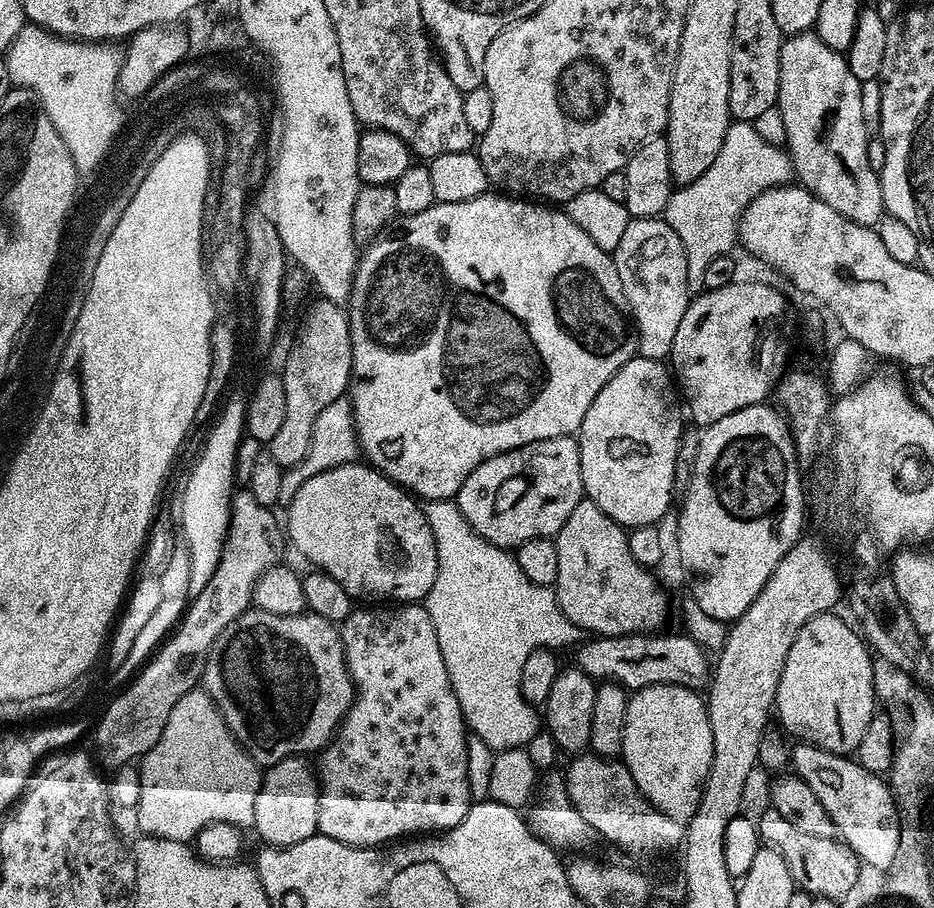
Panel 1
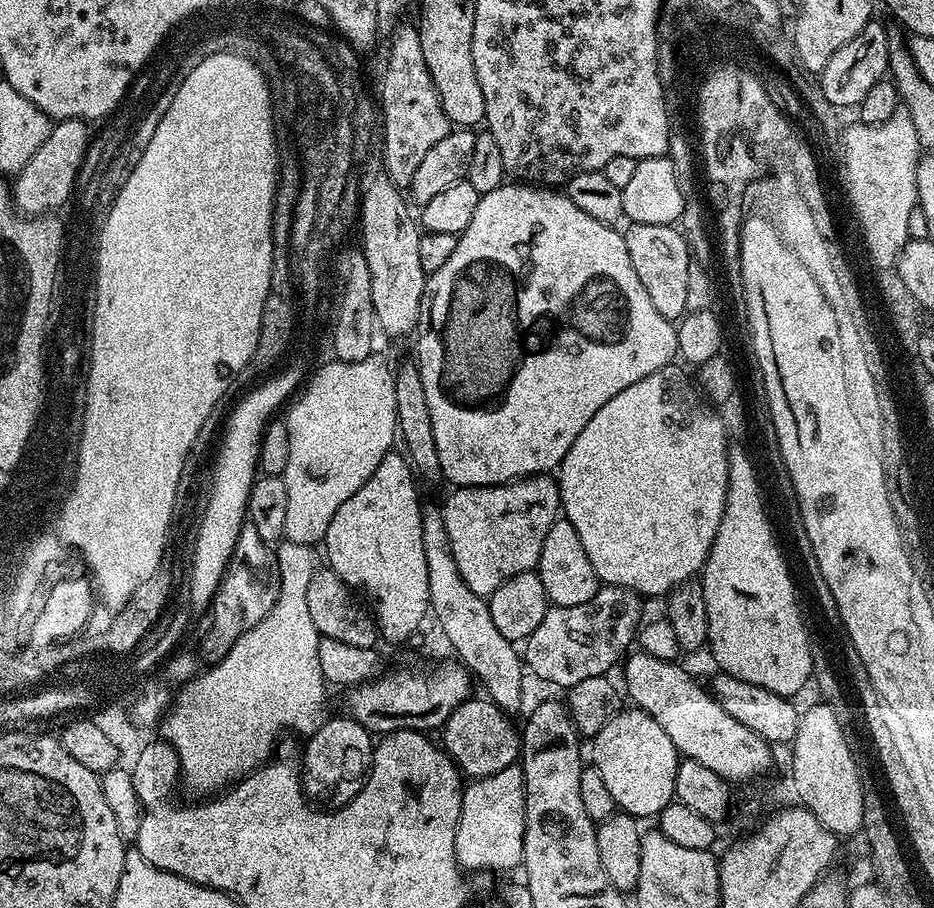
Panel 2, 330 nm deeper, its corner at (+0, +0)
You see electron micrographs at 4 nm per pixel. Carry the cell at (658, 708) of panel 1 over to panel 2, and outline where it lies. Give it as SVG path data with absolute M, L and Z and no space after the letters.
M635 706L622 710L597 736L591 737L591 763L602 774L606 781L606 790L610 790L610 798L614 798L617 809L629 812L637 818L644 816L659 817L660 812L668 804L673 803L676 791L674 778L678 774L678 766L682 759L674 742L666 735L666 730Z

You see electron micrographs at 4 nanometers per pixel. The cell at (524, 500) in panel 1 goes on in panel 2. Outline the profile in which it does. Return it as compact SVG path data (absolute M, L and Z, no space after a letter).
M548 474L494 486L457 487L442 507L458 572L470 590L485 598L510 577L537 567L546 530L562 512L560 485Z

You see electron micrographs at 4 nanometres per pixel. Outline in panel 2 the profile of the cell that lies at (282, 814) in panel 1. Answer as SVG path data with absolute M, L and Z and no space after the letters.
M343 715L329 718L322 730L307 737L308 745L302 748L302 791L313 801L325 800L328 806L348 804L358 795L372 765L373 733L351 715Z

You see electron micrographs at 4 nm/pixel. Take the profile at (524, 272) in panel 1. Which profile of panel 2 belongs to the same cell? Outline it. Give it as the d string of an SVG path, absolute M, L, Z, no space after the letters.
M505 182L481 195L478 210L474 210L474 218L470 218L470 226L466 226L457 239L454 254L450 254L446 263L427 277L422 327L415 337L414 360L426 390L430 423L434 425L434 442L438 445L438 458L447 483L462 488L494 486L559 469L570 446L574 446L574 438L582 434L586 422L590 422L590 418L594 418L594 414L598 414L598 410L602 410L602 406L606 406L614 394L622 394L622 390L626 390L626 386L634 386L638 378L646 378L646 374L654 374L654 370L669 367L677 359L676 324L658 314L654 302L650 302L634 271L634 262L630 262L630 250L626 250L624 237L616 231L613 225L598 222L598 218L590 218L586 210L578 210L578 206L574 206L574 202L570 202L563 191L548 186Z

